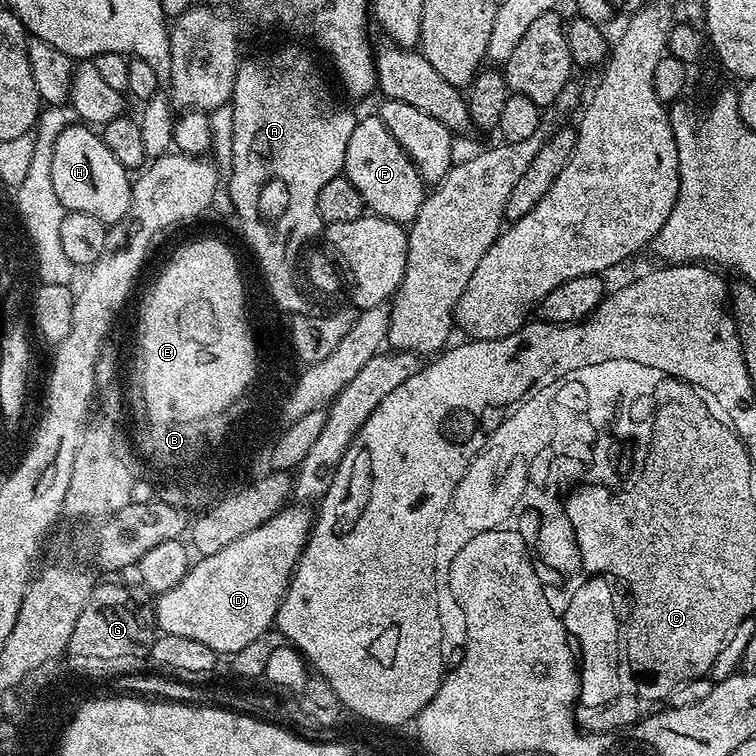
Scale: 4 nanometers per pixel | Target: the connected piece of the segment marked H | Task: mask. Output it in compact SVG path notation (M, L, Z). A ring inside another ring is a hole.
M77 122L71 124L66 130L62 130L62 134L58 134L58 142L54 142L54 154L50 162L50 178L54 178L54 194L58 194L58 202L62 202L62 206L69 212L81 212L82 214L94 214L94 218L98 218L105 226L119 224L128 214L128 207L132 205L132 180L130 179L129 169L122 166L122 162L118 162L118 158L114 158L114 154L110 154L110 146L106 146L103 135L97 134L91 127L85 126L83 123Z

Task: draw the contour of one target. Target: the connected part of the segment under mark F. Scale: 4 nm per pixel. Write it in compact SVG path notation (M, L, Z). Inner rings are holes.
M372 114L357 119L354 134L350 134L350 146L346 146L343 175L346 176L364 199L369 213L392 220L395 224L411 225L426 195L424 179L418 174L414 162L394 142L394 134L386 130L379 115Z

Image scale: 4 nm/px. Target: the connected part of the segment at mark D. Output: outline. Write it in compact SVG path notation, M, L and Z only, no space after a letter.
M285 506L277 516L258 526L258 530L242 534L242 538L238 538L238 542L230 542L230 546L222 546L218 554L200 556L197 564L195 561L189 567L178 586L155 597L157 629L165 636L178 634L180 638L194 638L194 642L202 642L202 646L210 646L210 650L218 654L235 654L250 646L254 638L265 635L269 631L267 628L271 629L275 625L288 583L292 581L292 572L308 545L313 523L314 512L311 507Z

